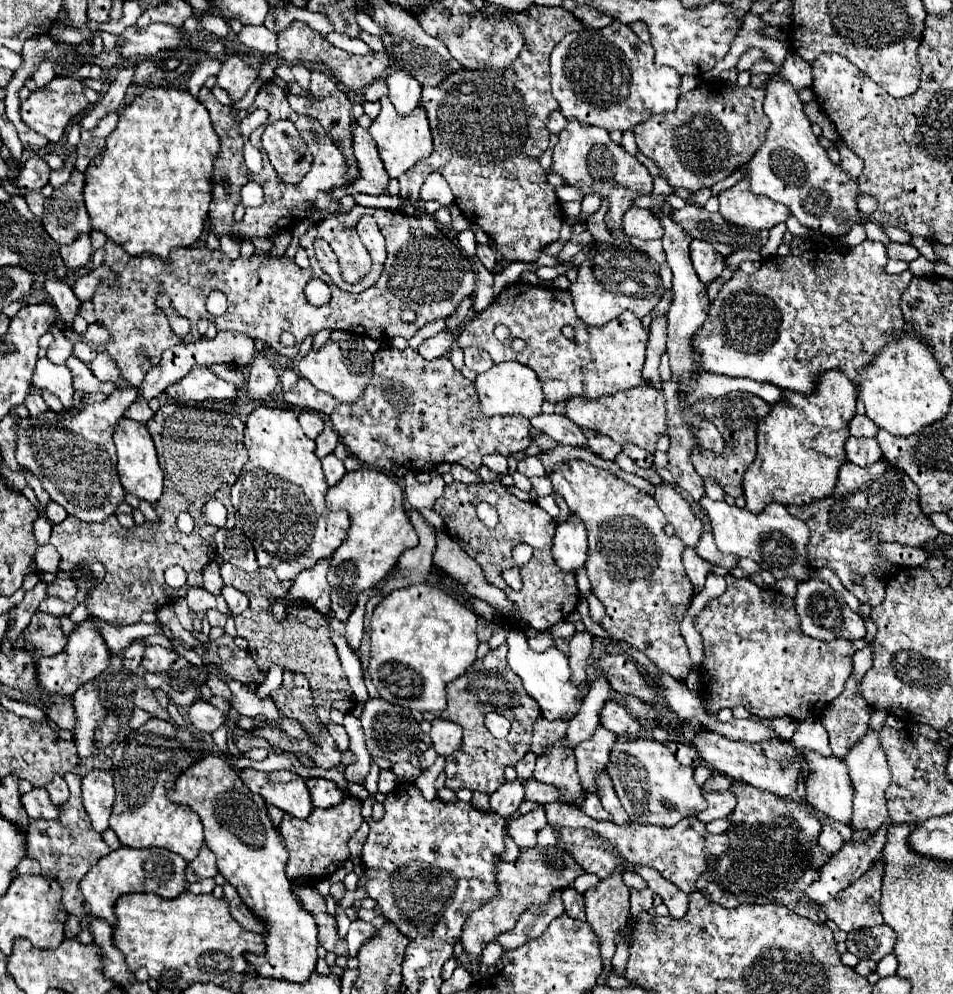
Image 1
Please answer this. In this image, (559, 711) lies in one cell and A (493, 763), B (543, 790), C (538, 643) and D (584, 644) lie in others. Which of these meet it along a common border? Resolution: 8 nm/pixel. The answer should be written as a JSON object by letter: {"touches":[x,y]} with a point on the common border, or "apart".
{"A":{"touches":[520,680]},"B":"apart","C":{"touches":[535,649]},"D":{"touches":[570,674]}}

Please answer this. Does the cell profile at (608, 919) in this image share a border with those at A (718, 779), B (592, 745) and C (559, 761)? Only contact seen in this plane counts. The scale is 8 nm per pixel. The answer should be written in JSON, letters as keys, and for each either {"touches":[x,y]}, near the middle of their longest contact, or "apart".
{"A":"apart","B":"apart","C":"apart"}

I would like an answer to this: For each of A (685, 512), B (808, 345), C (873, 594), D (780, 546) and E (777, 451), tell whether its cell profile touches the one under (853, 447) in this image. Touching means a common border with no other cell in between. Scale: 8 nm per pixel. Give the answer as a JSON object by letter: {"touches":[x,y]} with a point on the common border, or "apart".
{"A":"apart","B":"apart","C":{"touches":[865,465]},"D":"apart","E":{"touches":[844,449]}}

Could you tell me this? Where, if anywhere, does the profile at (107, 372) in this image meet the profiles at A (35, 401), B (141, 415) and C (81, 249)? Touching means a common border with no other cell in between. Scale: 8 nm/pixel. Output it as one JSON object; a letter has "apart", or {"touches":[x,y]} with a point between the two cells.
{"A":"apart","B":"apart","C":"apart"}

